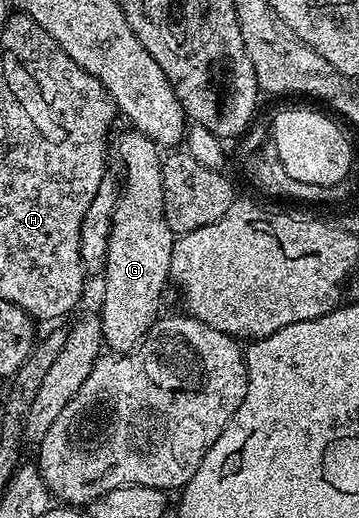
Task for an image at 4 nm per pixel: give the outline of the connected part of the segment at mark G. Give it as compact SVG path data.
M127 130L127 133L119 140L119 160L123 163L123 184L121 180L121 187L118 189L115 202L115 213L111 216L111 237L109 238L109 250L107 251L107 265L104 266L101 273L101 279L103 279L103 305L97 309L97 315L103 327L103 343L115 354L134 352L139 347L139 343L147 337L147 331L155 325L156 320L160 319L159 299L163 296L163 287L169 284L173 246L177 239L176 233L172 232L169 222L165 218L165 210L163 209L163 160L161 159L159 145L152 142L147 136L142 136L139 132Z

